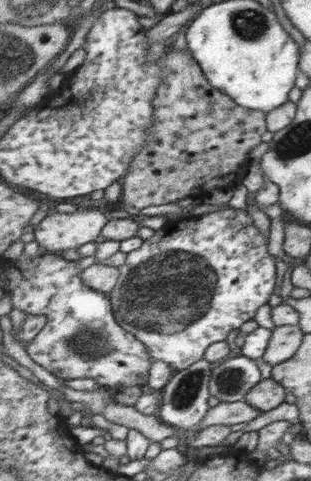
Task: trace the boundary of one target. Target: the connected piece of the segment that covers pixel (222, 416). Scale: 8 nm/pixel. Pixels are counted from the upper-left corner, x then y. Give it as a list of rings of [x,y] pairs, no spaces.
[[[245,399],[232,402],[219,402],[208,411],[202,421],[202,428],[214,425],[232,426],[239,423],[248,424],[260,417],[260,409],[254,409]]]

